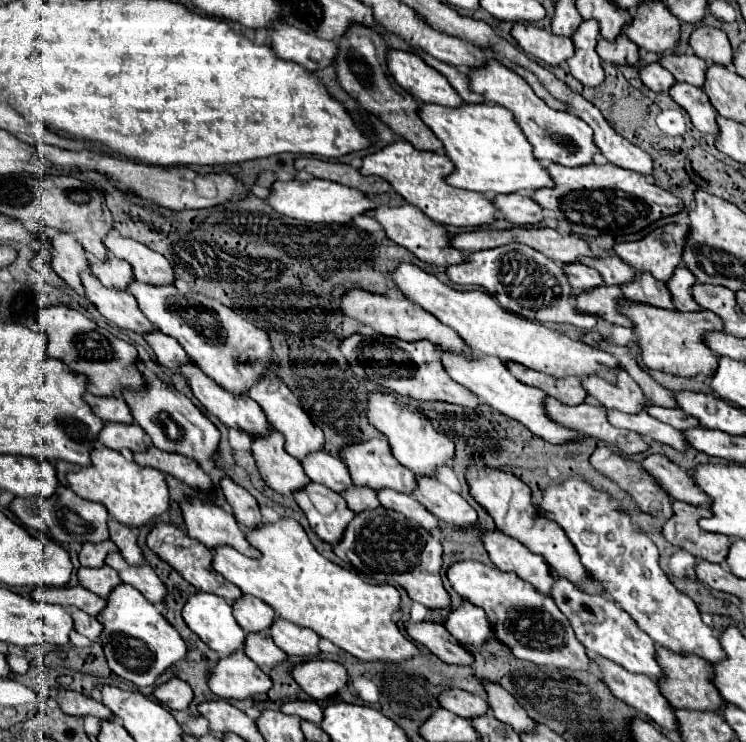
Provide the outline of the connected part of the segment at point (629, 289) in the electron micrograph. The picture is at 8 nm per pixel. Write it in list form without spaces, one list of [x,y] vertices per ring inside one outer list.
[[[648,272],[638,274],[632,282],[622,284],[620,288],[628,300],[646,302],[652,306],[662,306],[662,308],[674,308],[670,302],[670,292],[666,290],[666,284],[656,280]]]

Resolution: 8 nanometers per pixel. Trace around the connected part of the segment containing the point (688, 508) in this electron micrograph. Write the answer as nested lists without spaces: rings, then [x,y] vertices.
[[[672,500],[672,510],[674,510],[672,518],[662,528],[662,536],[670,544],[684,548],[686,552],[690,552],[696,558],[704,558],[704,560],[710,560],[716,564],[726,560],[726,550],[730,546],[730,538],[724,534],[706,532],[698,526],[698,518],[710,516],[708,508]]]

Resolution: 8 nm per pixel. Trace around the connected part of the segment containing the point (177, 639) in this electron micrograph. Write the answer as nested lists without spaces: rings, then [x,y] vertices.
[[[120,584],[108,598],[106,610],[98,620],[104,624],[104,632],[100,634],[100,644],[104,648],[110,670],[134,682],[136,686],[152,686],[156,678],[174,666],[178,660],[186,658],[186,644],[182,636],[174,630],[174,626],[150,604],[138,590],[130,584]]]

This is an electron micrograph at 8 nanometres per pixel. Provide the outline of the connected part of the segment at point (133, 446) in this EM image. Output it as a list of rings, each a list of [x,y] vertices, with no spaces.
[[[110,424],[102,428],[98,440],[112,448],[112,450],[130,450],[130,452],[144,452],[146,446],[146,432],[138,424]]]

